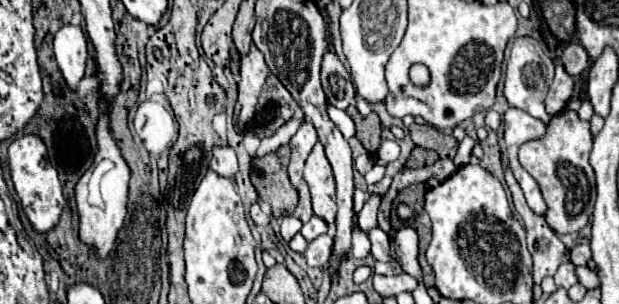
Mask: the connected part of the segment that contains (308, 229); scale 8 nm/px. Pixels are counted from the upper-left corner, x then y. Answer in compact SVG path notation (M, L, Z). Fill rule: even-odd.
M314 215L314 217L312 217L312 219L302 227L302 231L300 231L300 233L304 235L304 239L306 239L306 241L312 241L312 239L316 239L318 235L324 235L324 233L326 233L326 229L328 229L328 227L326 227L326 223L324 223L320 217L316 217L316 215Z

